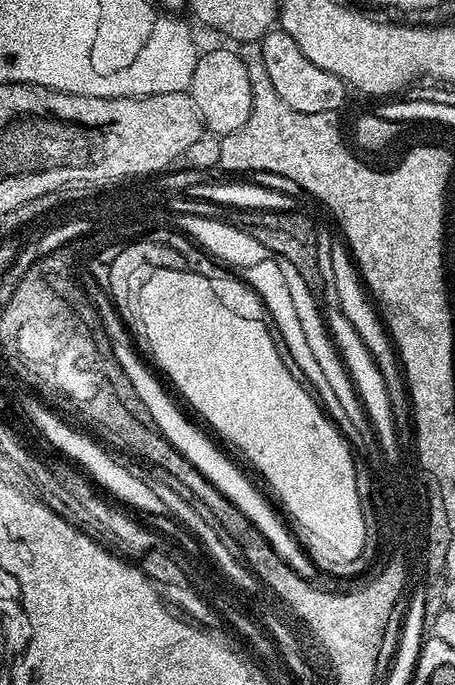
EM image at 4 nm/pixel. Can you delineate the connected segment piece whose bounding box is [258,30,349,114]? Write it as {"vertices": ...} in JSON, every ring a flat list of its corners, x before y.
{"vertices":[[269,30,258,42,262,46,262,62,266,66,266,75,270,77,274,90,278,90,278,98,282,98,286,106,302,114,341,111,340,107,349,92,344,80,330,74,330,70,322,70,322,66,314,66,314,62,310,62,310,58,306,58,306,54,298,50,298,42,294,42,290,34,282,30]]}

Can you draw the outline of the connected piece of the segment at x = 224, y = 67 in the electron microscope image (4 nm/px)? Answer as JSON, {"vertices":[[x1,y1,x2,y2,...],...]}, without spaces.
{"vertices":[[235,47,201,51,196,57,190,95,209,133,223,138,246,126,246,118,250,118,252,87,239,51]]}

